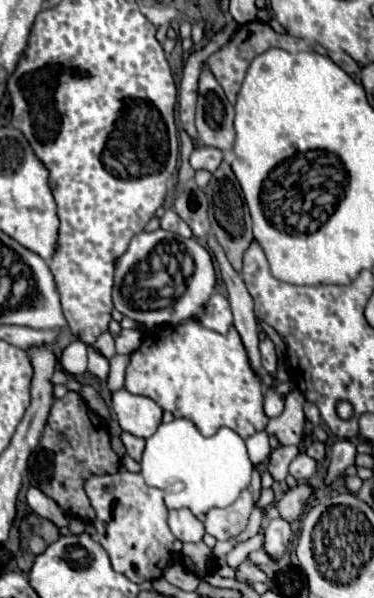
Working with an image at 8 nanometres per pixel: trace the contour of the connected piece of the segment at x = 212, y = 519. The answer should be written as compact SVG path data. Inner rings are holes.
M243 490L241 496L229 508L213 508L207 512L205 530L213 534L217 540L227 540L235 534L241 534L247 526L253 504L255 502L249 490Z

